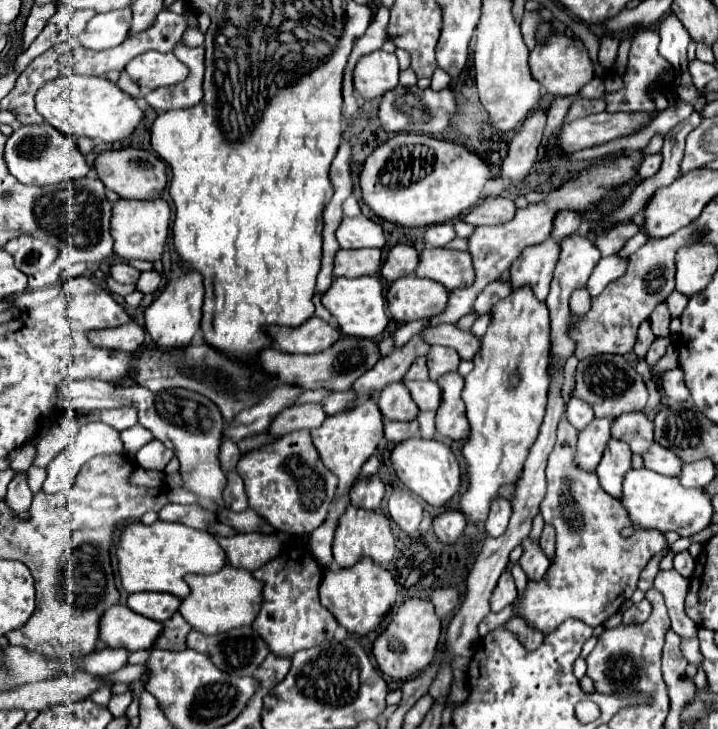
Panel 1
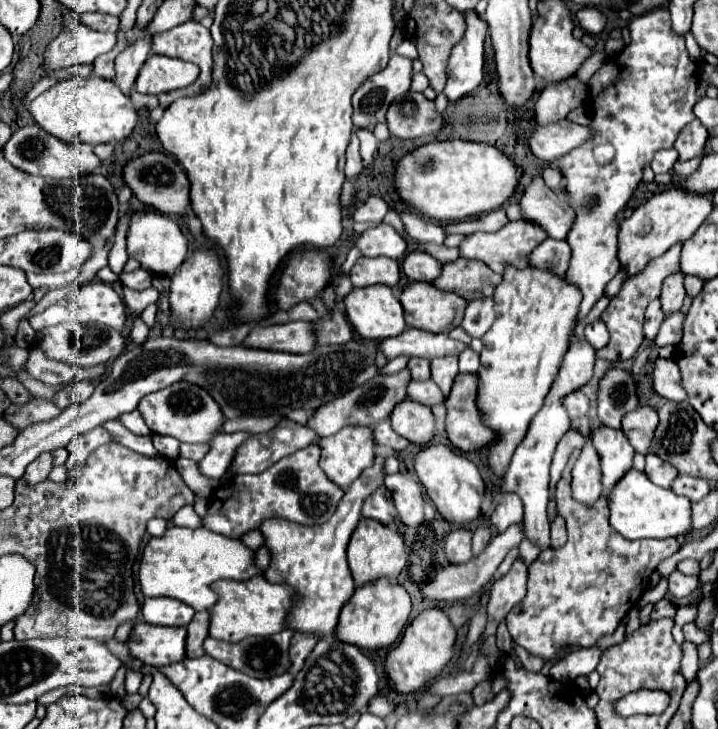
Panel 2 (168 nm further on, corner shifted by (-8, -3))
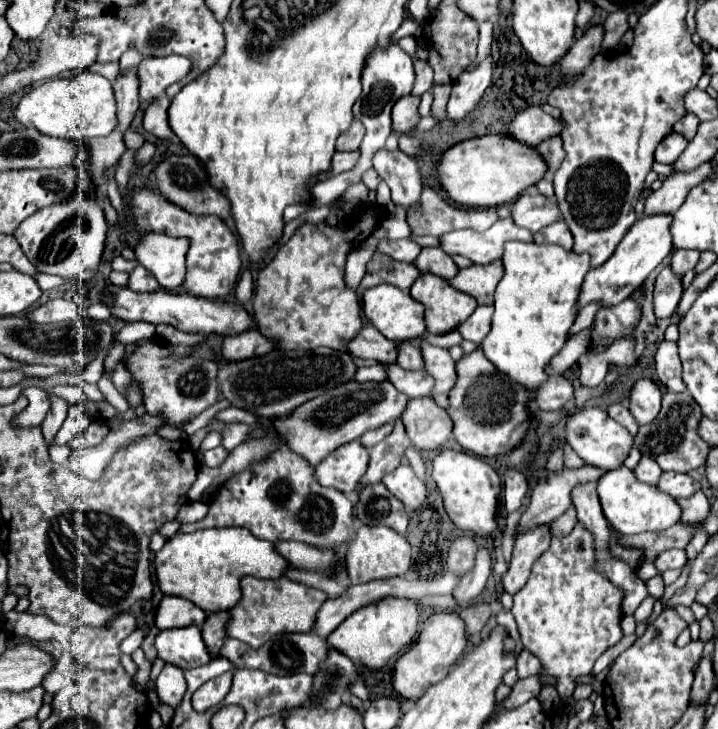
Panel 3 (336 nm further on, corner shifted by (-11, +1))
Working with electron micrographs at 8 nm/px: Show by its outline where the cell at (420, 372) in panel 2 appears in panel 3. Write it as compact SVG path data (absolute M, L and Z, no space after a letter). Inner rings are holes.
M403 342L395 362L401 368L405 368L405 370L419 370L419 368L423 368L423 356L421 356L419 346L413 346L411 342Z

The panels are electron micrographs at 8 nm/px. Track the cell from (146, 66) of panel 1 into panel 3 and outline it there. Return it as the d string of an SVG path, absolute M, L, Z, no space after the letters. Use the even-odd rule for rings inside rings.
M165 56L165 58L145 58L137 66L139 78L139 98L155 100L171 84L185 78L191 70L191 62L183 56Z

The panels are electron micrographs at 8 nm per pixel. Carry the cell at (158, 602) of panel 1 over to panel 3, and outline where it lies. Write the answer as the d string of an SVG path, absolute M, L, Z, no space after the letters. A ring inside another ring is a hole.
M165 596L155 612L155 624L159 630L163 628L185 628L185 626L201 626L207 618L207 612L203 612L193 602L179 598L179 596Z

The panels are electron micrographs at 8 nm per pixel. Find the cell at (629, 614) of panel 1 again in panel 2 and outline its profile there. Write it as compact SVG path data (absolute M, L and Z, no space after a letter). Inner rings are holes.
M660 600L660 602L654 604L654 610L652 610L652 614L650 614L650 620L660 620L660 618L664 618L664 616L674 618L674 616L676 616L676 610L678 610L678 608L676 608L672 602Z

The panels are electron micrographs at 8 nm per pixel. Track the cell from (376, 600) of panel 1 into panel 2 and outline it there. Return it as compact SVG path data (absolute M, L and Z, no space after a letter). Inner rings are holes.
M388 578L374 580L372 584L358 586L352 598L344 604L340 612L340 622L336 628L336 638L356 644L366 650L380 650L394 644L410 616L410 596L400 584L392 584Z

